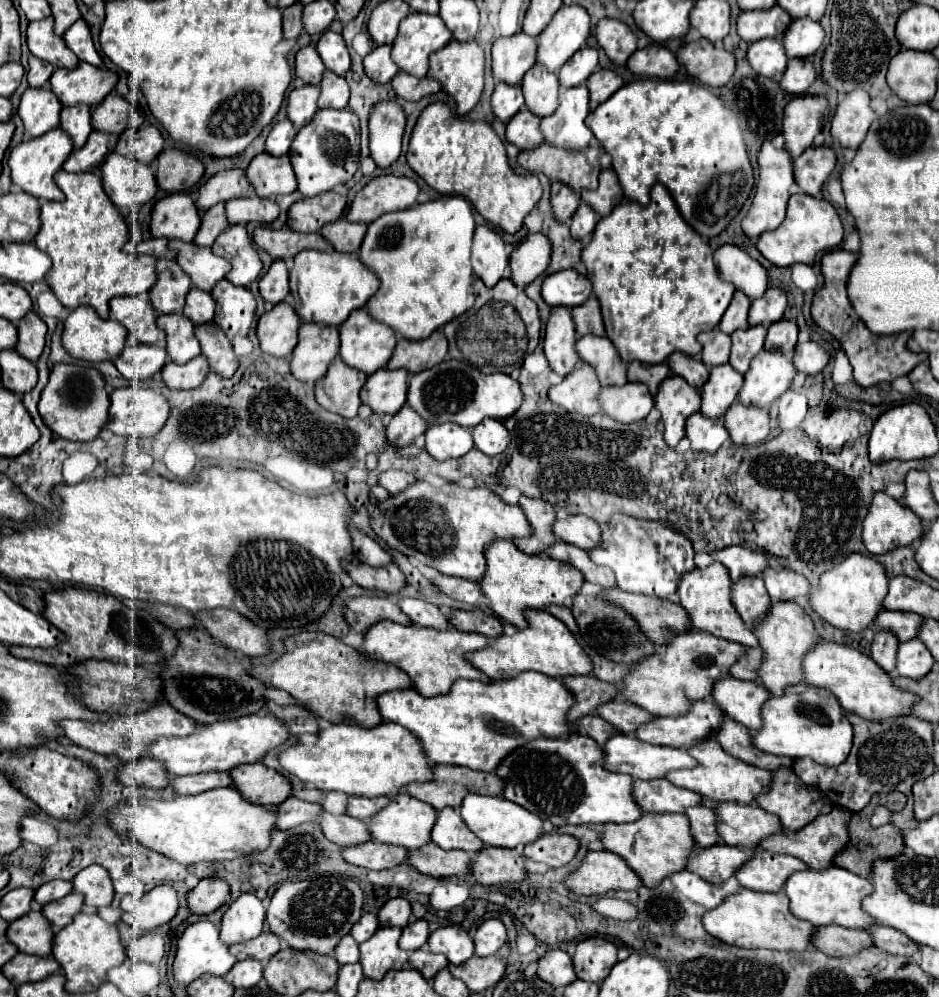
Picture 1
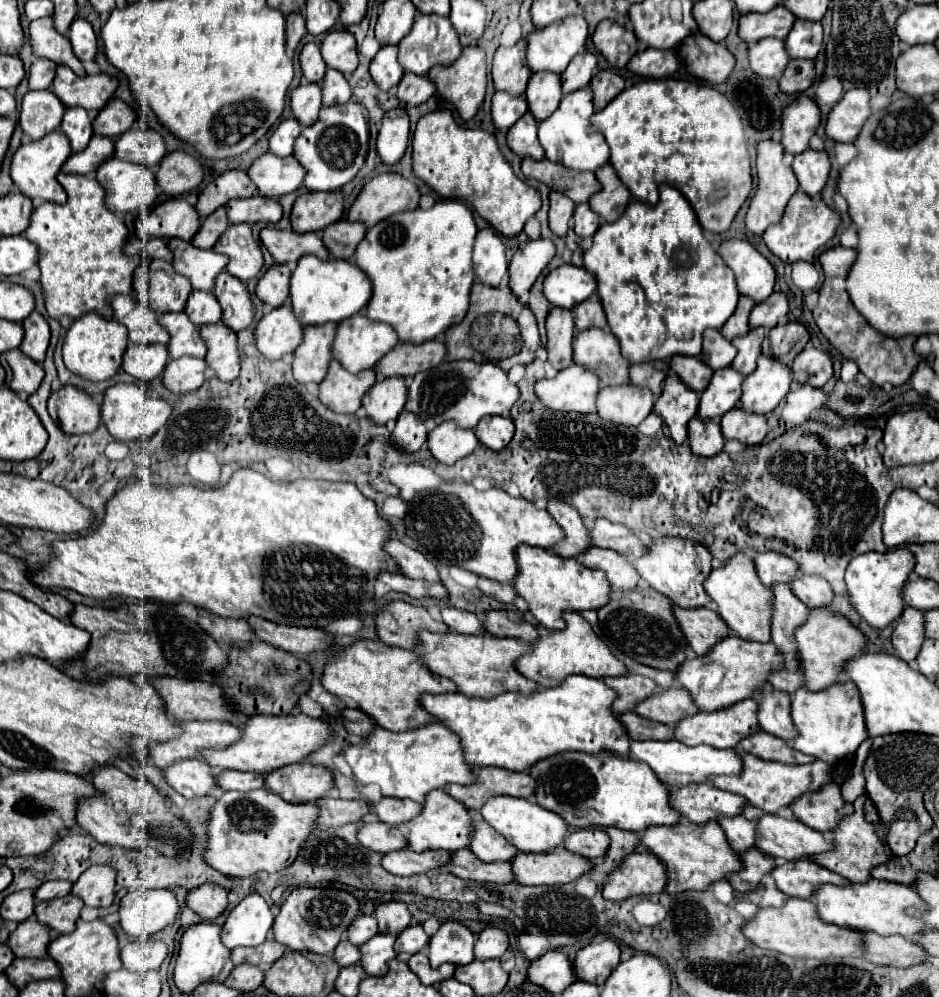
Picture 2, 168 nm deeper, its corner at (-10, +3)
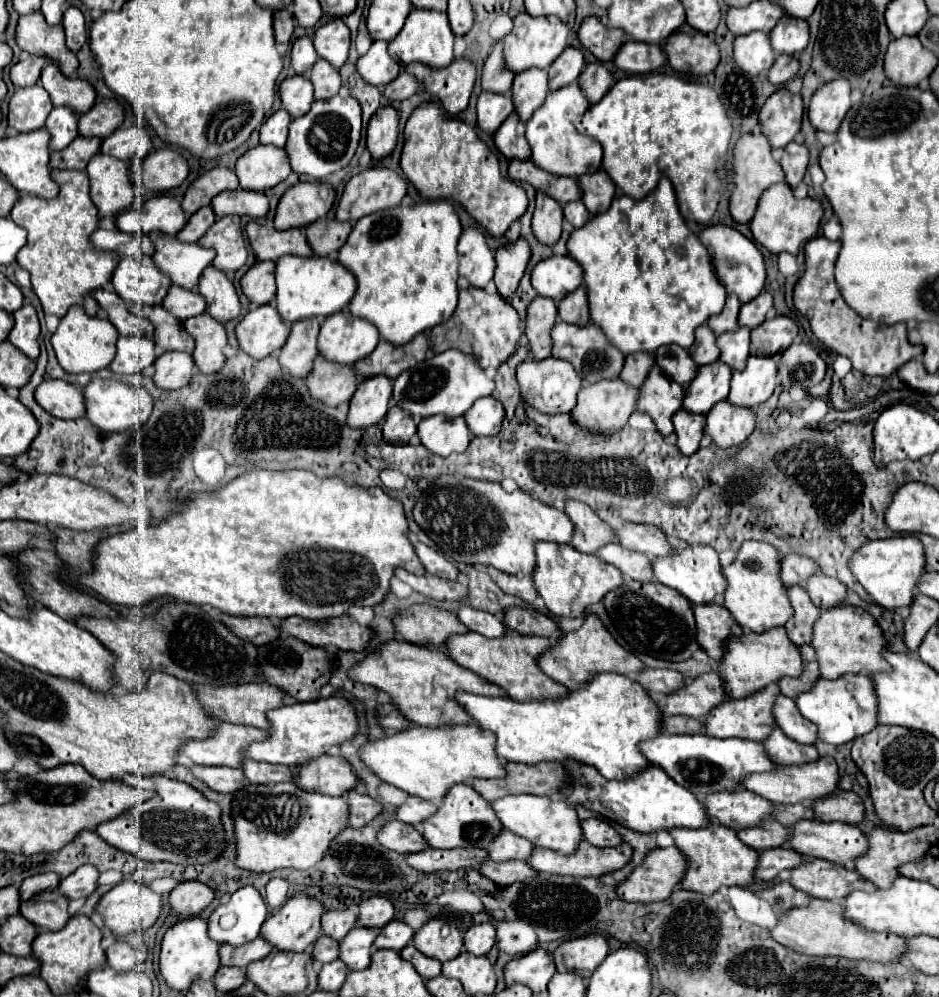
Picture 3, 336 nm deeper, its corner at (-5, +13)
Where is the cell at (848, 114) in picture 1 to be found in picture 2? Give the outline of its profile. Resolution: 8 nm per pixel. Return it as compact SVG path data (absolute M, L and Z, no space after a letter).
M862 88L848 90L828 114L826 136L834 142L854 142L870 114L870 92Z

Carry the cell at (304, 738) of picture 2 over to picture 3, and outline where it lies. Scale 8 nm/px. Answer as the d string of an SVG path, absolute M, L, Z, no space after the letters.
M343 696L319 698L313 702L295 702L281 706L269 712L269 738L265 742L255 742L247 748L247 758L271 764L307 764L309 760L323 756L331 746L341 746L345 740L351 740L359 732L357 710Z

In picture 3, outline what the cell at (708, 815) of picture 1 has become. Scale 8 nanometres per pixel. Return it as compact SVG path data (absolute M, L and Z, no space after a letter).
M767 820L757 828L745 828L737 832L739 840L747 846L763 852L765 848L783 848L789 846L789 828L781 826L777 820Z

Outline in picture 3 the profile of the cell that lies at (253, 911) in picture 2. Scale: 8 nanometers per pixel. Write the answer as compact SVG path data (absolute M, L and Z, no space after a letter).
M243 886L209 916L209 938L219 944L243 946L259 936L265 916L267 906L261 894L253 886Z

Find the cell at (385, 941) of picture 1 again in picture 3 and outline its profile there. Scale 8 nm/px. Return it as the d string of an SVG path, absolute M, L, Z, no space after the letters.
M357 926L345 940L341 940L341 954L339 960L345 962L349 970L365 970L371 962L371 946L377 932L371 928Z

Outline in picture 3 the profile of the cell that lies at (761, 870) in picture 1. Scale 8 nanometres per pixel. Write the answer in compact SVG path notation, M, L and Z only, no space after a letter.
M807 858L801 868L791 870L791 884L813 898L827 900L843 900L843 896L849 896L853 890L877 890L875 884L859 876L855 870L819 858Z

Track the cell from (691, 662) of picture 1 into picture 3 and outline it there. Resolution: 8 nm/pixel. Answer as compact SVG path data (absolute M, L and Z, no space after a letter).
M783 626L765 630L763 634L743 634L739 638L729 638L719 674L731 698L745 698L785 676L793 676L793 678L801 676L801 652L787 638Z

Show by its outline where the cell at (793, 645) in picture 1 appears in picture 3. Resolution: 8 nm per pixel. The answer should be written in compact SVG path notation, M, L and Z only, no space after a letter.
M839 604L835 608L823 610L821 618L813 626L813 648L817 652L821 678L841 678L843 674L857 674L867 670L867 676L877 672L889 672L889 662L883 658L883 650L887 648L887 638L883 636L881 626L873 620L873 616L849 604Z

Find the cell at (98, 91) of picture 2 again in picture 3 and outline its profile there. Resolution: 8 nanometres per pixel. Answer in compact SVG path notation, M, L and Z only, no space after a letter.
M53 62L43 68L41 84L49 92L53 106L69 106L77 114L85 114L95 104L95 88L87 80L63 76Z

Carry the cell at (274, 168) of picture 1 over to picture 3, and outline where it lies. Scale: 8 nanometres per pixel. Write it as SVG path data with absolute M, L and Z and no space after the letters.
M259 144L239 156L235 164L235 174L243 190L263 192L283 182L291 174L291 166L283 148Z

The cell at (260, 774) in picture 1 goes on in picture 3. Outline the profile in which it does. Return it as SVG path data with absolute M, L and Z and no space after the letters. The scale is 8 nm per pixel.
M321 756L309 764L297 766L297 780L305 792L321 792L327 796L343 796L349 790L355 790L359 776L351 764L341 756Z

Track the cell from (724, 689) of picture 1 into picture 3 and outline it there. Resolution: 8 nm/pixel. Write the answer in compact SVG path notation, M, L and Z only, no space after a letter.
M779 696L775 702L773 716L777 720L777 726L795 742L817 744L817 728L813 728L813 724L809 724L809 720L805 720L801 712L797 712L793 698Z

